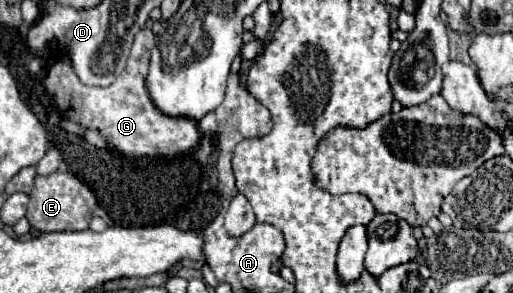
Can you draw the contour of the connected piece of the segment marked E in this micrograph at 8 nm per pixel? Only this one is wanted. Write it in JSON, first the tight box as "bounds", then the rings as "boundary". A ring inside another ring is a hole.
{"bounds":[26,171,96,233],"boundary":[[[56,171],[48,177],[36,177],[34,187],[30,191],[30,205],[26,211],[26,219],[34,229],[42,233],[82,231],[82,229],[88,229],[94,209],[96,209],[94,193],[74,173]]]}

